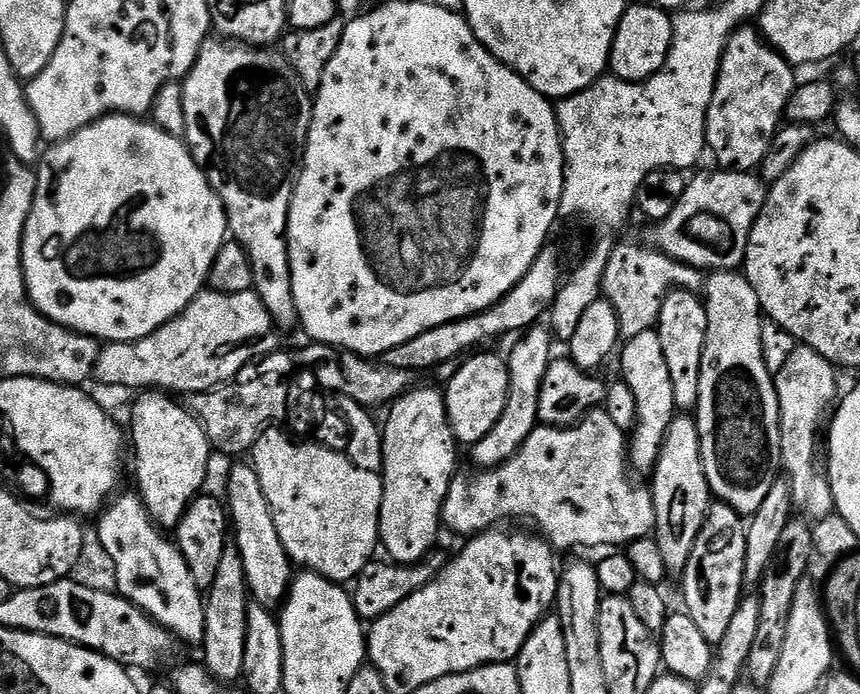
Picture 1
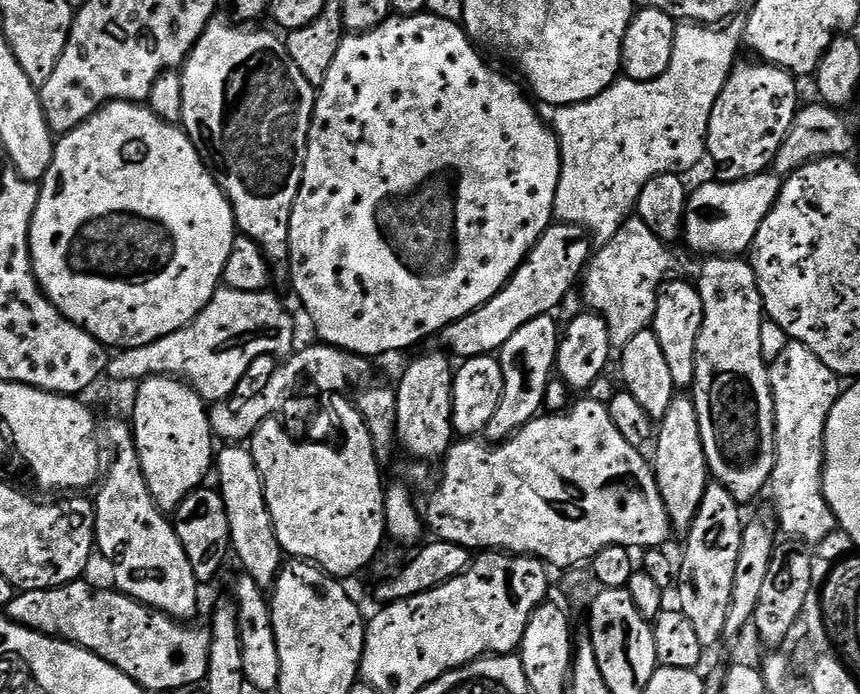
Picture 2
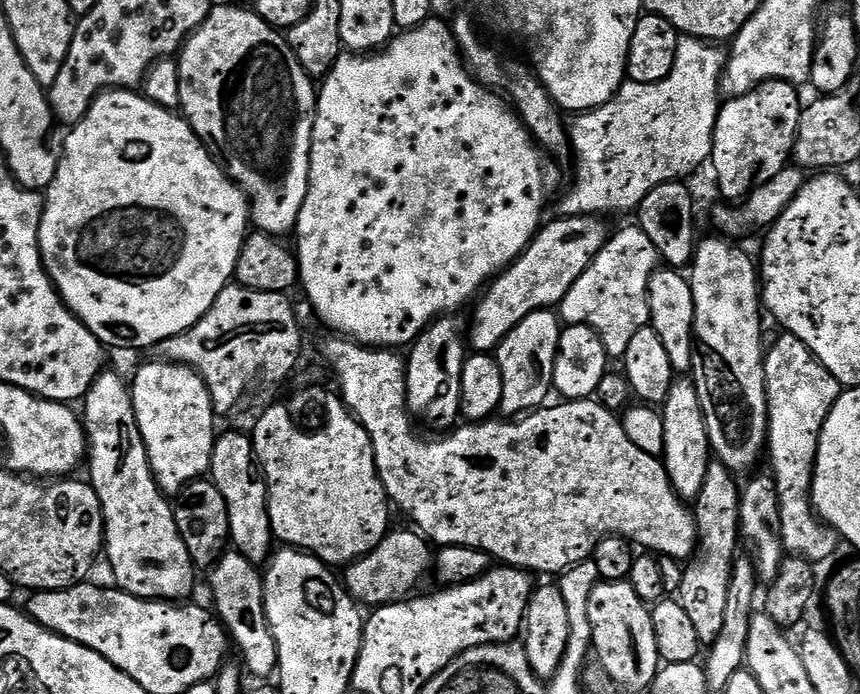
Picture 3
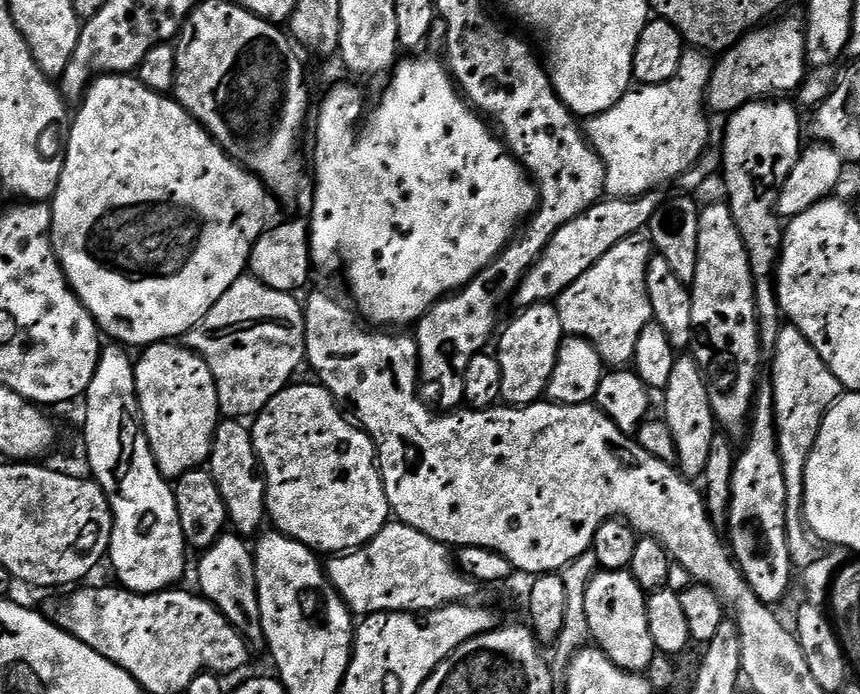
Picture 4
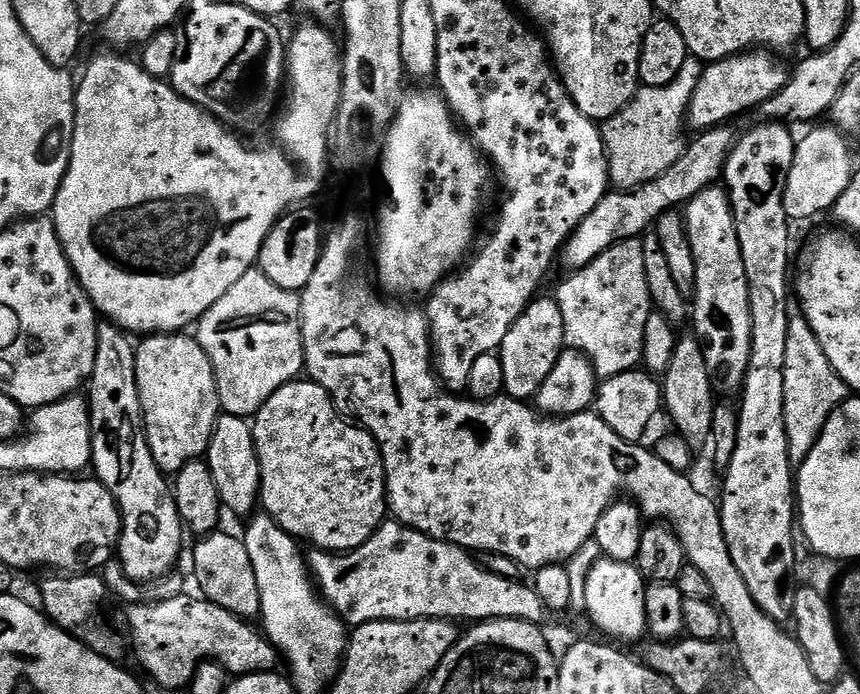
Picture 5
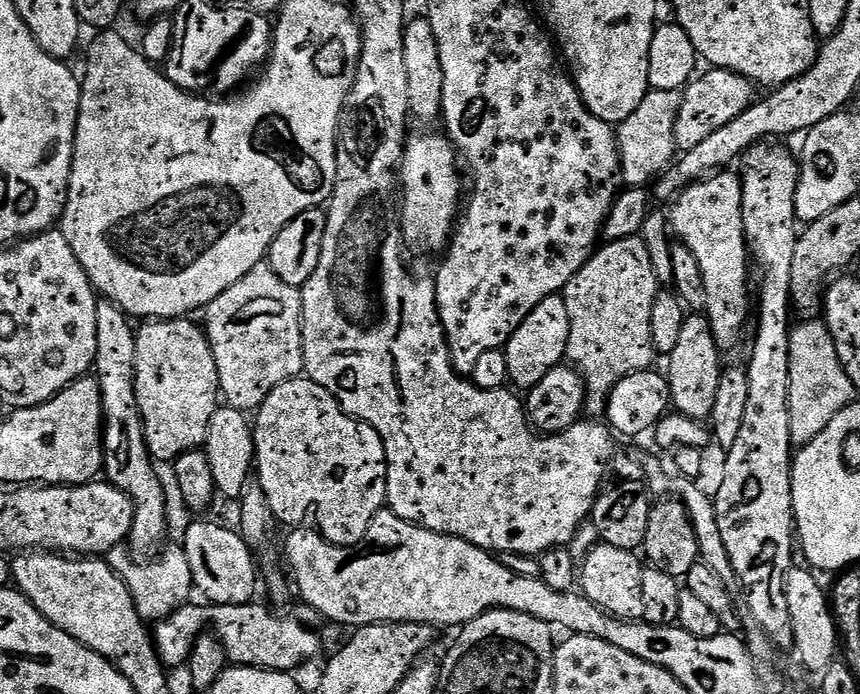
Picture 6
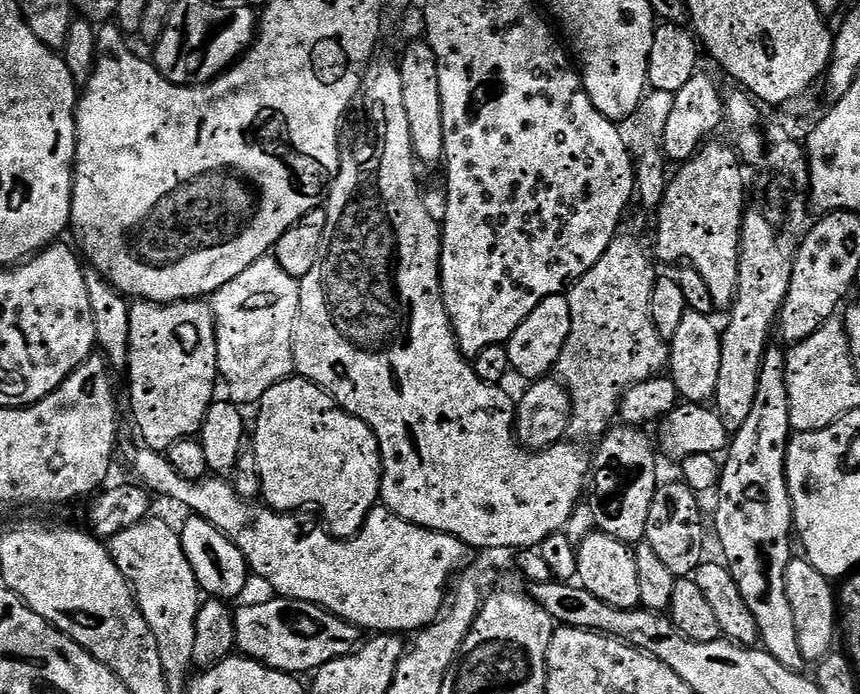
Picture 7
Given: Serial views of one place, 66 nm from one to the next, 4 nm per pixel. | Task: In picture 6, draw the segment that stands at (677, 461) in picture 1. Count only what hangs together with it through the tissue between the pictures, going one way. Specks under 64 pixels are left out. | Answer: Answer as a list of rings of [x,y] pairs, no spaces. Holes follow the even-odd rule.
[[[685,315],[678,346],[674,346],[672,353],[666,357],[666,364],[668,364],[666,375],[672,395],[671,407],[677,413],[701,422],[711,417],[722,371],[720,356],[722,356],[722,349],[716,345],[716,340],[712,337],[712,328],[708,324],[707,315]]]

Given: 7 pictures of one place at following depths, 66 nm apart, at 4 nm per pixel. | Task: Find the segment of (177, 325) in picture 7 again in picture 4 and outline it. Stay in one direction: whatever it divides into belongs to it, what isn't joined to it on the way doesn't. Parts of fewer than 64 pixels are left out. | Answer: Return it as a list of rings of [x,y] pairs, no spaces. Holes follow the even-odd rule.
[[[180,342],[150,344],[139,353],[139,356],[135,361],[136,393],[140,403],[144,433],[150,442],[150,450],[154,454],[158,470],[169,482],[175,482],[182,474],[209,463],[212,439],[216,436],[216,425],[222,419],[214,374],[210,374],[210,366],[206,366],[206,362],[197,352]]]

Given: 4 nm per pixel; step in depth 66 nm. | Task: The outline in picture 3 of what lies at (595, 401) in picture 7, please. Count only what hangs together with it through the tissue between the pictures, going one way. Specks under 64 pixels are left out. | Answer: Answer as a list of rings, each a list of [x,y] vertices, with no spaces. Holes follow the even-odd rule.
[[[639,226],[622,229],[604,245],[582,278],[570,286],[566,298],[558,305],[559,319],[565,325],[590,326],[602,338],[602,346],[606,346],[609,357],[623,358],[634,334],[649,327],[648,287],[661,264],[659,250]]]

